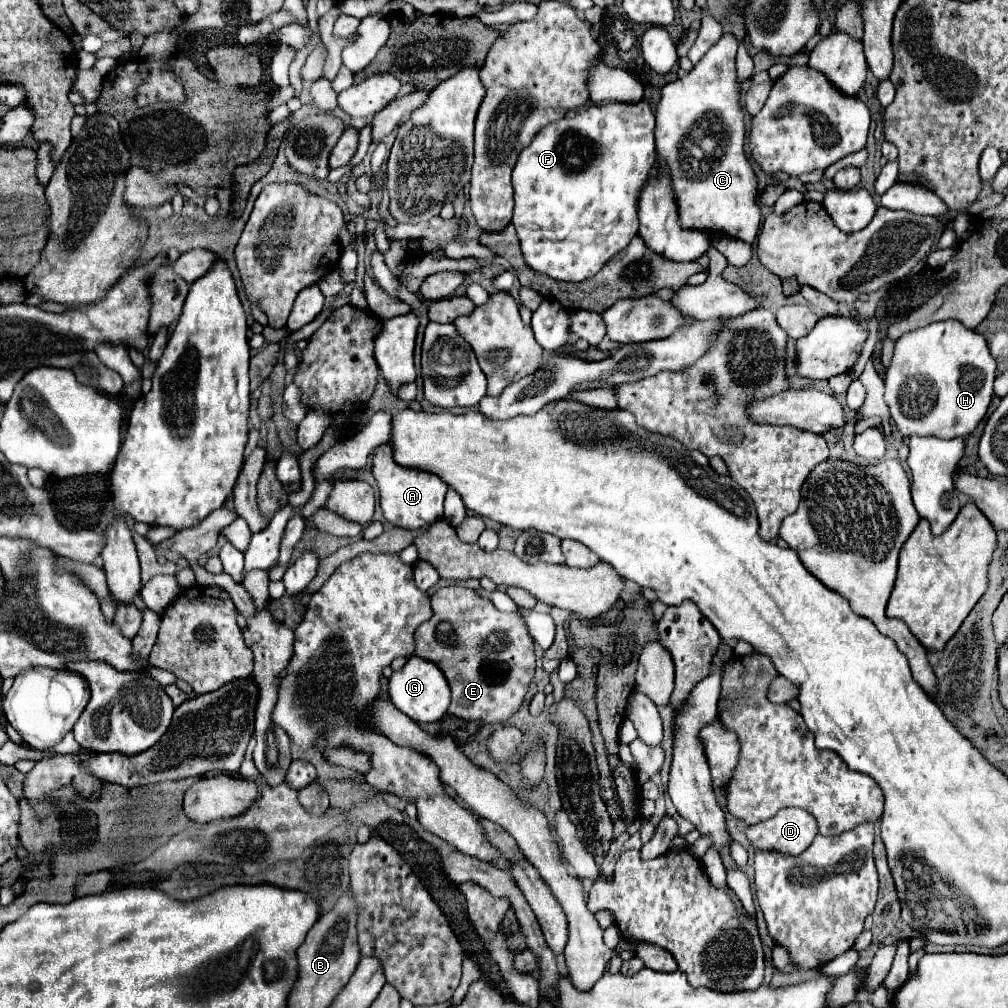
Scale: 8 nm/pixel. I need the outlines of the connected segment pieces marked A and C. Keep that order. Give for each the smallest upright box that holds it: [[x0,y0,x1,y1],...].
[[371,442,447,528],[655,36,761,244]]

